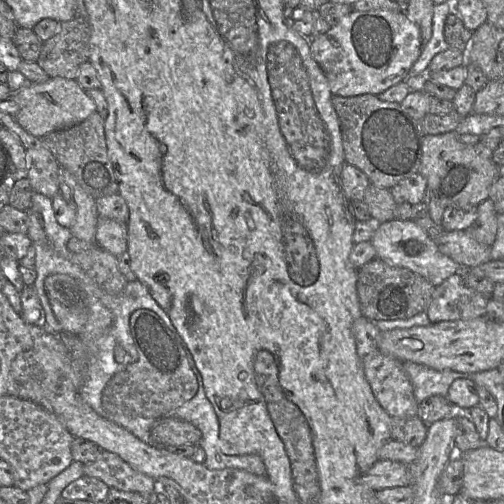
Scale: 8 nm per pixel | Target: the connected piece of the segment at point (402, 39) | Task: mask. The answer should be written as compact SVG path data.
M370 10L352 11L326 33L310 40L310 51L324 72L333 95L351 97L362 94L379 95L397 83L404 81L422 52L419 26L404 11Z

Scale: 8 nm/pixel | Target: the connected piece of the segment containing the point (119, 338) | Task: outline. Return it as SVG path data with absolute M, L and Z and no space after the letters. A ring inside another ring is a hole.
M33 191L31 208L40 213L43 220L43 228L47 236L47 244L33 243L36 250L35 270L37 273L34 288L37 292L41 305L45 311L47 330L53 333L61 332L61 325L56 319L45 290L45 279L52 274L67 274L83 282L89 287L92 293L107 307L113 314L113 323L109 330L94 341L87 341L91 350L91 362L87 375L84 378L80 389L83 401L88 404L100 416L115 422L119 426L131 432L141 441L157 445L151 438L151 428L161 418L174 417L190 422L202 432L199 447L204 449L206 457L204 466L210 470L240 469L257 476L266 476L266 468L262 459L253 454L247 455L226 455L219 446L219 420L208 400L203 380L189 349L177 333L167 313L159 306L152 297L148 288L138 279L128 281L124 290L118 295L110 295L105 292L93 279L91 279L79 266L70 261L70 254L73 252L67 248L67 242L72 237L69 228L61 226L55 217L52 199ZM120 345L126 351L124 361L118 363L114 358L114 348Z

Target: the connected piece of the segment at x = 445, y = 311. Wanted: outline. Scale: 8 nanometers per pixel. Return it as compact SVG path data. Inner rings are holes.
M455 273L436 286L427 315L432 324L442 321L471 320L485 316L488 298L468 288Z

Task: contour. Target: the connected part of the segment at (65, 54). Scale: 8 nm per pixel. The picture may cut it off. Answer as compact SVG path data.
M85 17L61 22L58 32L43 42L36 62L49 77L76 79L80 65L89 60L90 36Z

